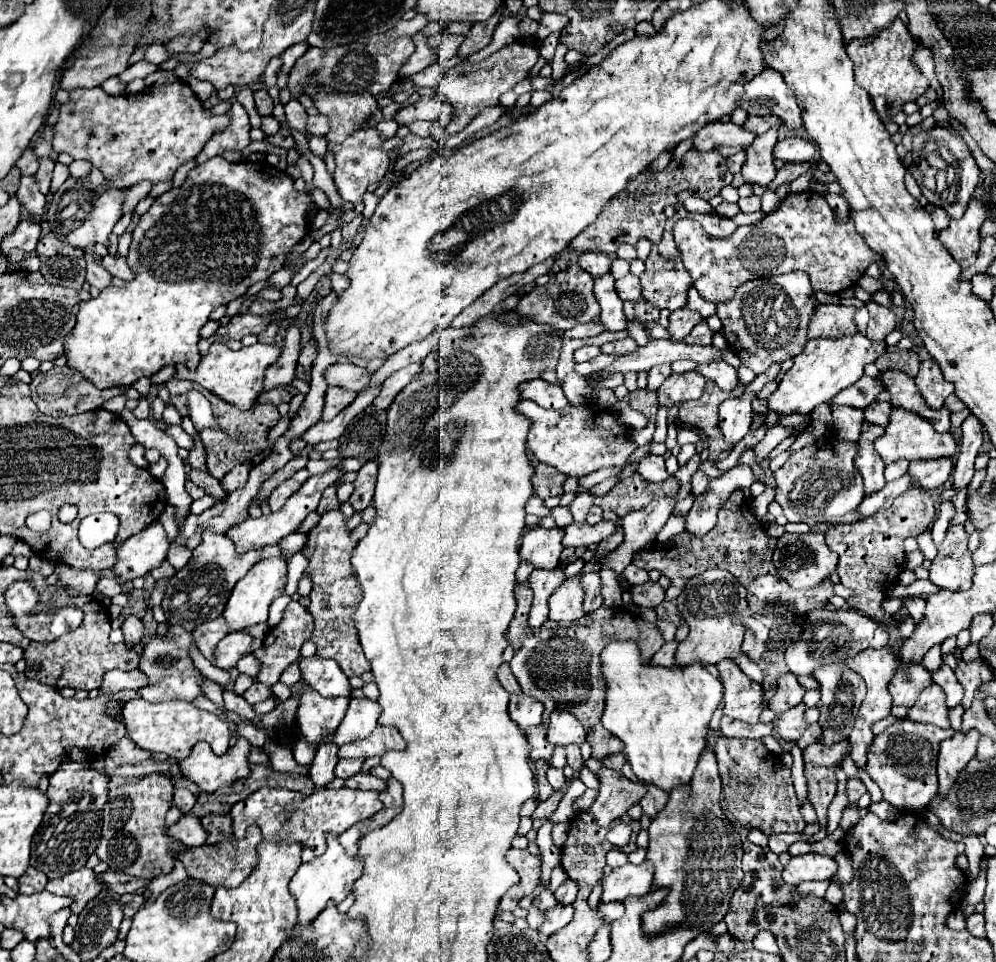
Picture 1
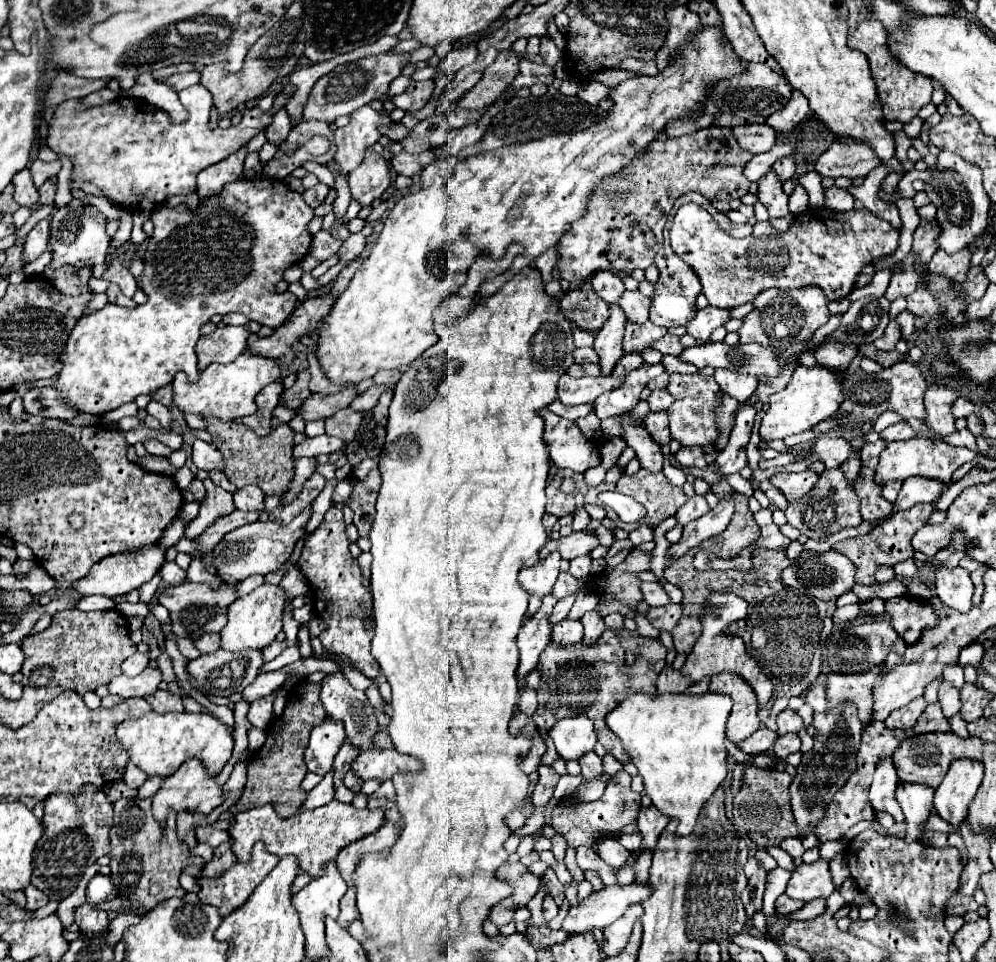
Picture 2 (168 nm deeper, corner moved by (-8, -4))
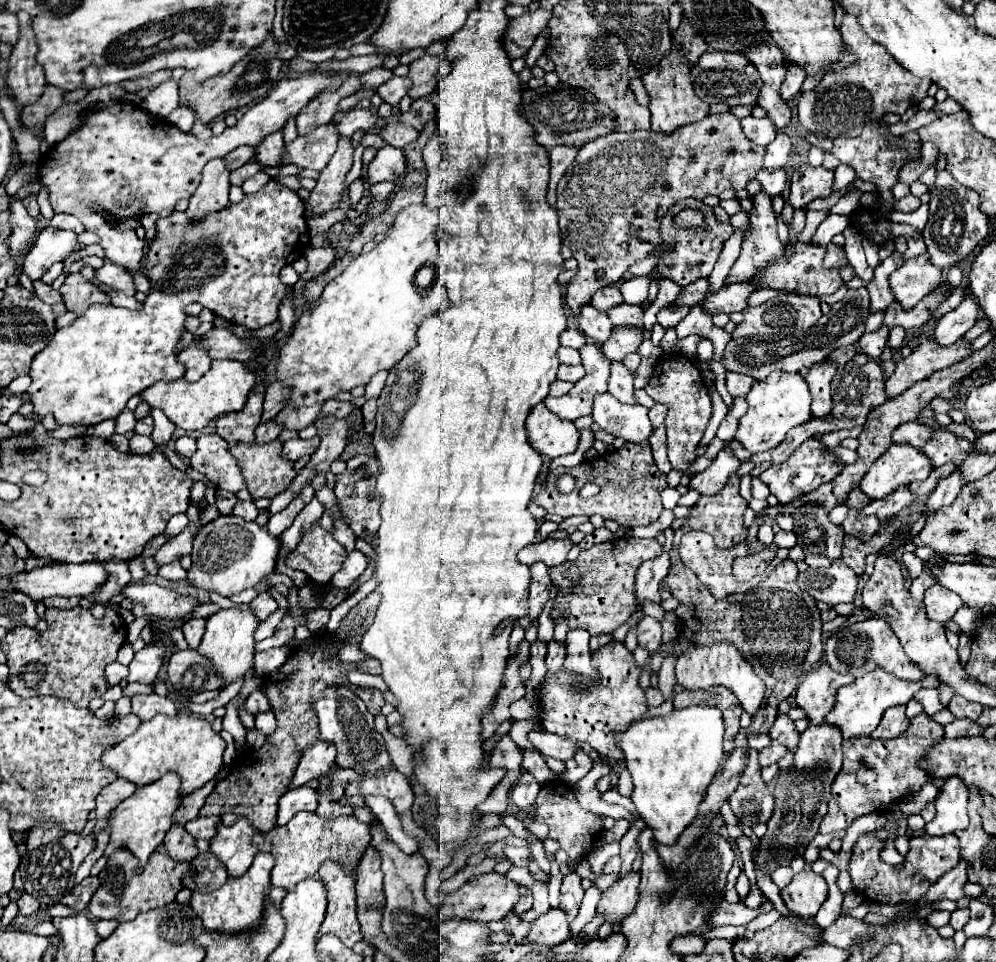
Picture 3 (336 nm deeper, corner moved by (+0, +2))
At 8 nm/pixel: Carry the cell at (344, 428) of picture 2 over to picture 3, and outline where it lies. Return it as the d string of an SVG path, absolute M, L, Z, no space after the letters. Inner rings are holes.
M323 416L315 422L317 428L317 436L321 438L321 444L317 448L317 452L311 456L309 464L297 472L297 476L293 478L291 486L287 492L281 492L279 496L275 496L271 500L269 506L269 514L275 514L279 510L283 510L289 500L293 500L293 496L305 486L309 484L309 480L317 474L317 472L327 472L331 462L337 460L347 444L347 420L345 418L335 418L335 416Z

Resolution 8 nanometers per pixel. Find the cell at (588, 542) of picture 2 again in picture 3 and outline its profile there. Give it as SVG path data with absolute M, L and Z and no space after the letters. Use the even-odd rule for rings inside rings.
M561 538L561 540L541 540L535 544L529 544L529 548L523 548L519 552L519 560L527 566L535 564L535 562L545 562L549 568L551 566L559 566L565 562L565 554L573 548L575 544L569 538Z

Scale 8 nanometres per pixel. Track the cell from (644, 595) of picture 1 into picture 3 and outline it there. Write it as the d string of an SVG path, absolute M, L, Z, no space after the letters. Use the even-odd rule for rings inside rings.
M645 616L637 624L637 638L639 638L639 646L643 646L647 652L655 654L661 646L661 622L651 616Z

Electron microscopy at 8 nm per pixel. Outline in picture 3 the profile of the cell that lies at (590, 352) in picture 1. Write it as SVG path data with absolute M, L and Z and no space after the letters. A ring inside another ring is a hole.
M559 348L559 360L565 362L565 364L581 364L581 356L579 356L579 350L575 348Z

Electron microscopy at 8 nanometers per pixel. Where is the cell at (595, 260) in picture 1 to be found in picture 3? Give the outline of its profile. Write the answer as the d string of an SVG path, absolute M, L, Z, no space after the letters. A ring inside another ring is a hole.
M609 284L609 286L601 288L601 290L597 290L595 296L591 298L591 304L597 310L603 310L603 312L607 312L609 308L613 308L613 306L617 306L621 302L623 302L623 296L621 296L621 292L619 292L619 288L615 284Z

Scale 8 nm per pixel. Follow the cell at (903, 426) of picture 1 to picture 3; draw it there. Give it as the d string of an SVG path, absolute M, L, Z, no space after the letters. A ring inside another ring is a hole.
M891 444L885 454L881 454L869 472L863 476L859 488L871 498L879 500L891 494L901 484L911 484L913 480L925 480L933 470L931 460L917 448L909 444Z

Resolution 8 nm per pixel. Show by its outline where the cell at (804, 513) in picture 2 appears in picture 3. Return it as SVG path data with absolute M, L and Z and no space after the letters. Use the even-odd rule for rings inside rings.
M803 504L797 508L797 514L793 514L793 532L797 534L799 542L807 548L805 550L805 562L813 568L831 564L835 558L841 558L841 540L845 536L841 524L833 524L829 520L829 512L819 504Z

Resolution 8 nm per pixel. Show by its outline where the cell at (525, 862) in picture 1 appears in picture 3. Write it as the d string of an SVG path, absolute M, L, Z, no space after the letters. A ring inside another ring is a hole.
M489 872L489 874L481 874L471 878L469 882L465 882L459 890L451 892L445 896L443 904L441 904L441 916L461 916L473 922L493 922L493 920L501 920L509 910L513 910L513 906L519 900L519 882L509 880L505 874L497 874L497 872ZM463 904L475 904L473 908L465 908Z

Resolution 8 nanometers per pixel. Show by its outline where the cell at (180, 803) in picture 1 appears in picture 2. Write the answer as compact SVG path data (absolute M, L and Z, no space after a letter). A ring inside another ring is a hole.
M181 812L179 816L177 816L177 836L189 846L189 848L193 848L193 846L197 846L197 838L195 838L195 834L191 834L193 830L195 830L195 822L197 820L203 820L203 816L201 814L189 814L189 812Z

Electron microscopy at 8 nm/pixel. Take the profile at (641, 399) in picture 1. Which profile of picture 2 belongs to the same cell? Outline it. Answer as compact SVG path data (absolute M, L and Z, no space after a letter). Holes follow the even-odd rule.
M651 412L647 416L647 430L653 434L653 438L663 446L671 442L669 434L669 418L667 412Z

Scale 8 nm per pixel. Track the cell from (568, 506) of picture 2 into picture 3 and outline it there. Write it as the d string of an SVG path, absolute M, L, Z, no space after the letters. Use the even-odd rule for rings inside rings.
M625 444L621 450L607 452L605 456L599 456L595 460L585 460L575 468L559 466L551 470L545 478L545 484L539 490L535 490L537 492L535 502L543 506L549 514L557 514L561 518L569 518L577 514L585 514L585 516L601 514L605 520L615 520L617 524L625 528L633 528L633 526L647 526L659 518L659 514L663 512L661 492L665 488L667 488L667 476L657 470L657 464L653 464L651 446L649 444ZM563 472L573 474L577 480L575 492L567 496L557 494L555 490L555 478ZM585 482L589 483L585 484ZM593 482L597 482L601 488ZM594 496L595 498L586 500Z

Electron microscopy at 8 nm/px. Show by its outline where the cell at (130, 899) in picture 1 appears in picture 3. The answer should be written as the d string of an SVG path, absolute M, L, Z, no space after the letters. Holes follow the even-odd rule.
M97 920L97 922L95 922L97 934L99 934L101 938L107 938L107 936L117 928L117 926L119 926L117 920Z

